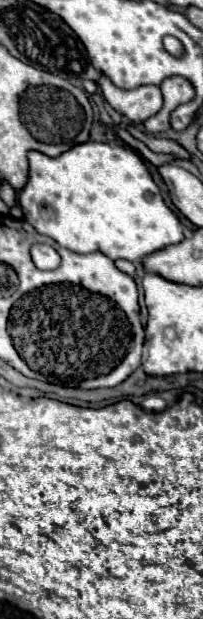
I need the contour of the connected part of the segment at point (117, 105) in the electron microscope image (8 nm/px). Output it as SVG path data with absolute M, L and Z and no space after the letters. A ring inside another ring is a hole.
M105 75L97 81L97 85L103 97L107 99L107 103L115 111L125 115L131 123L143 123L155 113L159 113L159 109L163 107L161 91L155 85L143 85L143 87L125 91L125 89L115 87Z

